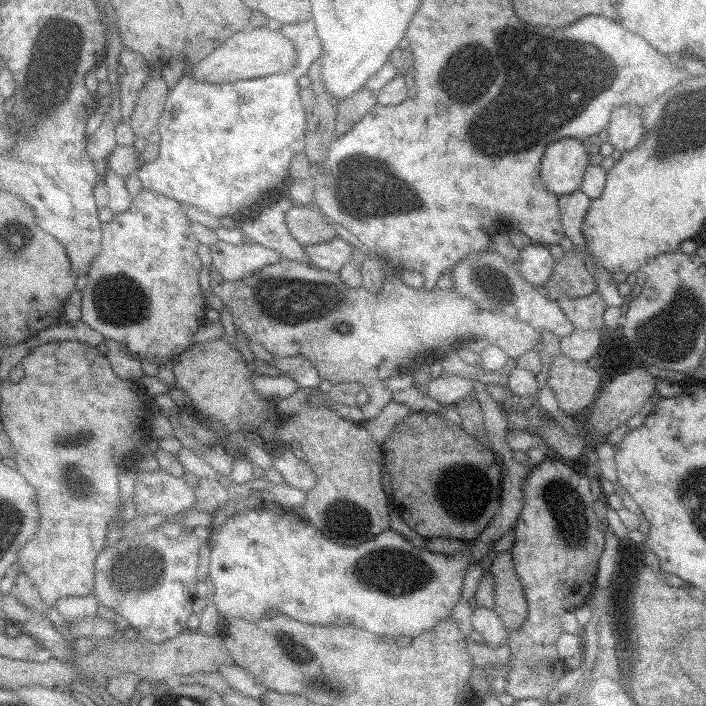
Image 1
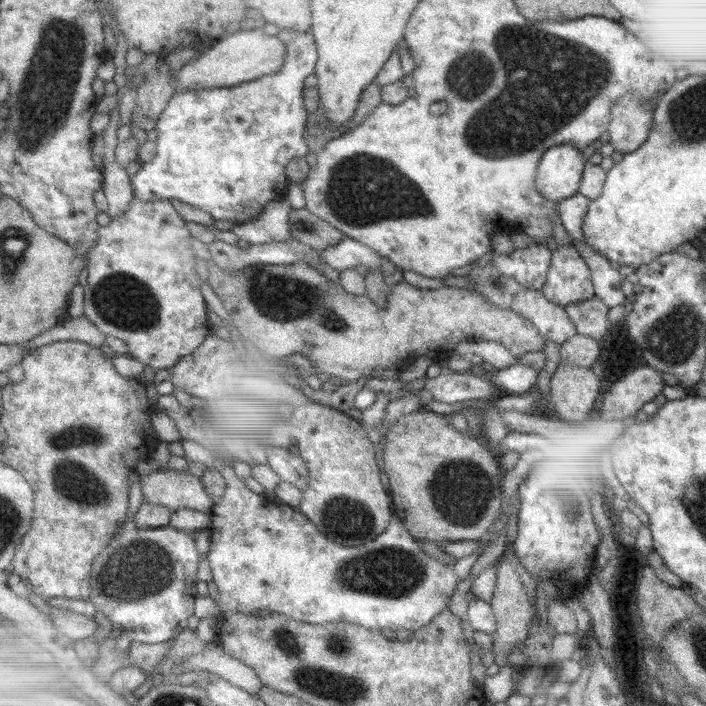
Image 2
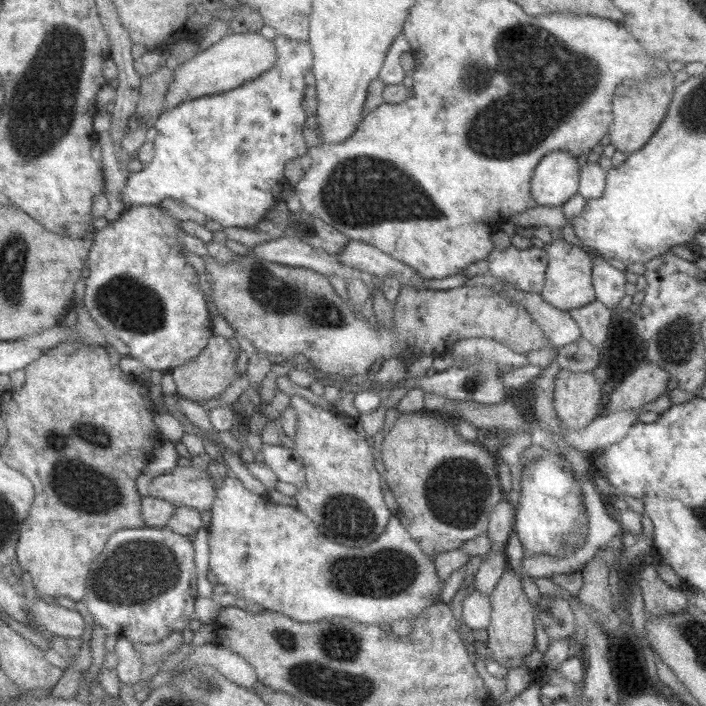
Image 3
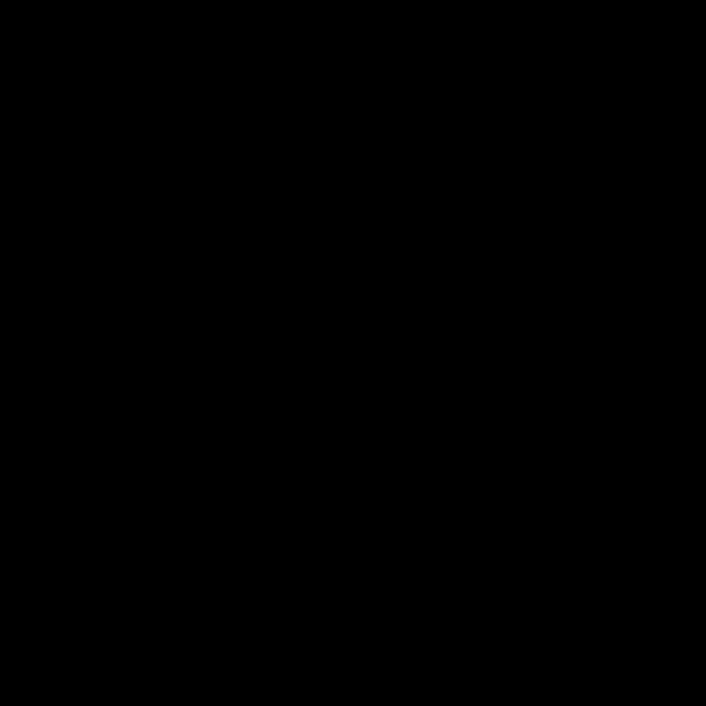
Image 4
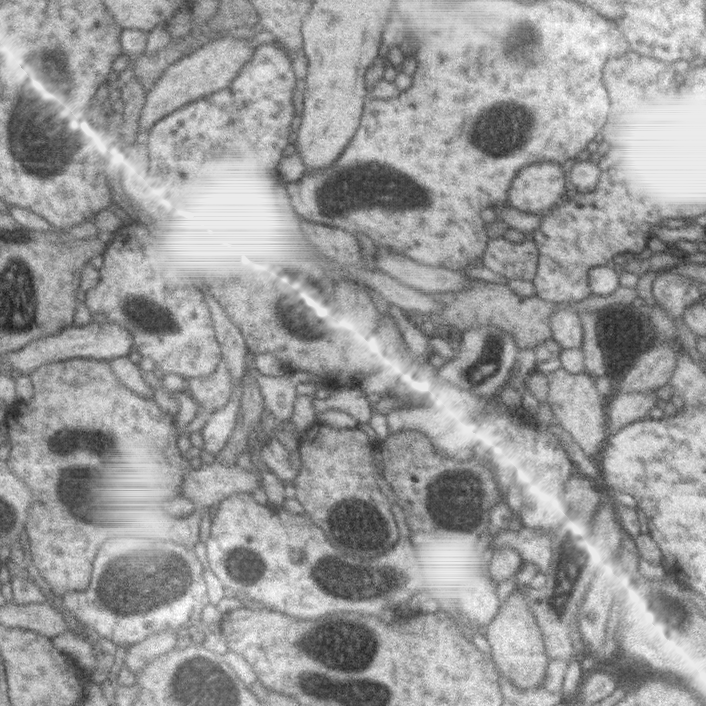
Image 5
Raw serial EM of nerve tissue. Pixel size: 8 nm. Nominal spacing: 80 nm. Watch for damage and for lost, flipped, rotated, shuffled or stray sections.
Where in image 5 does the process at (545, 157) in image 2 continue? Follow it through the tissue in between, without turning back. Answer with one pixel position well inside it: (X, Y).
(536, 189)

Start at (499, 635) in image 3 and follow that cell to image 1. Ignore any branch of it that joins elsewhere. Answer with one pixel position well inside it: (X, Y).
(510, 605)

